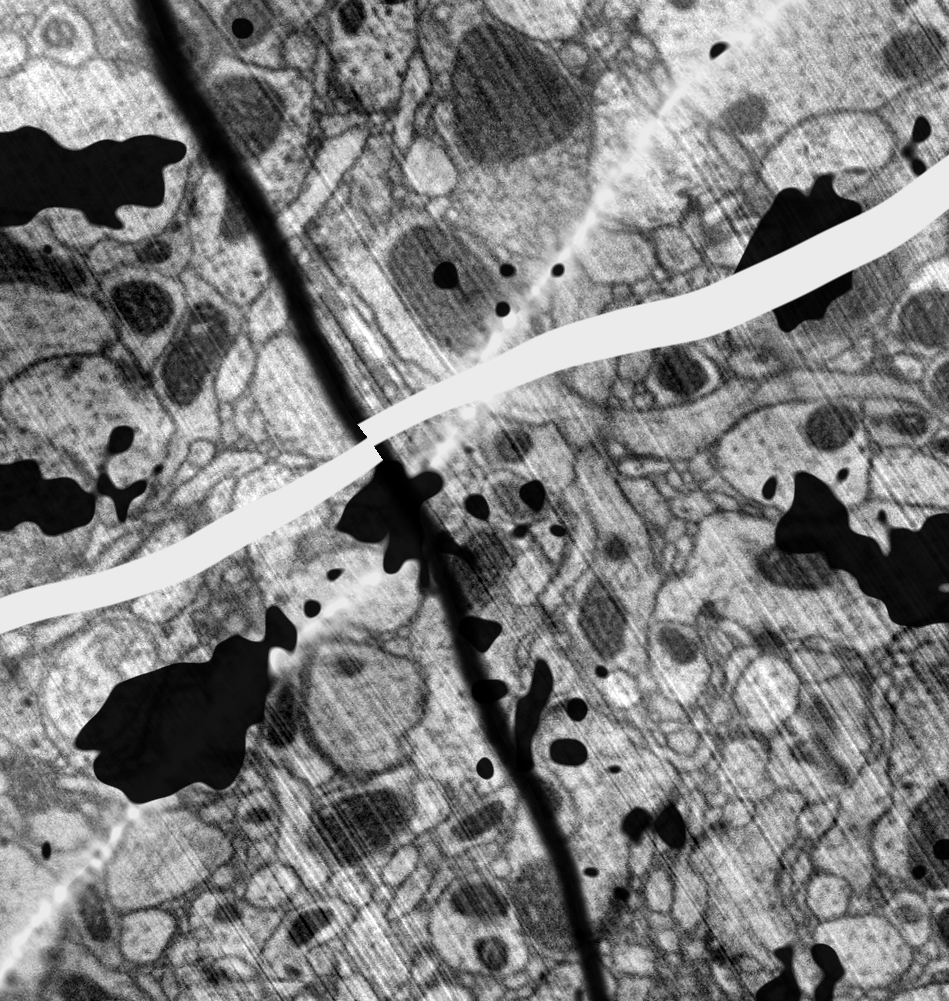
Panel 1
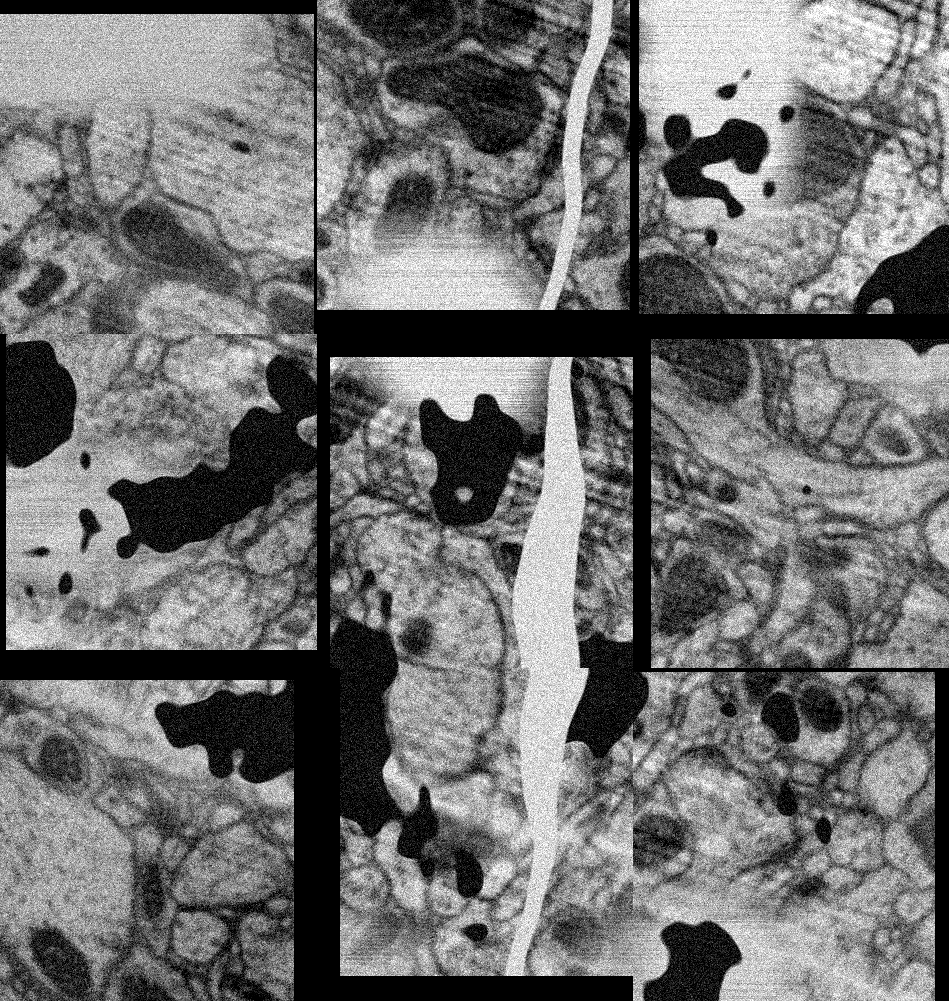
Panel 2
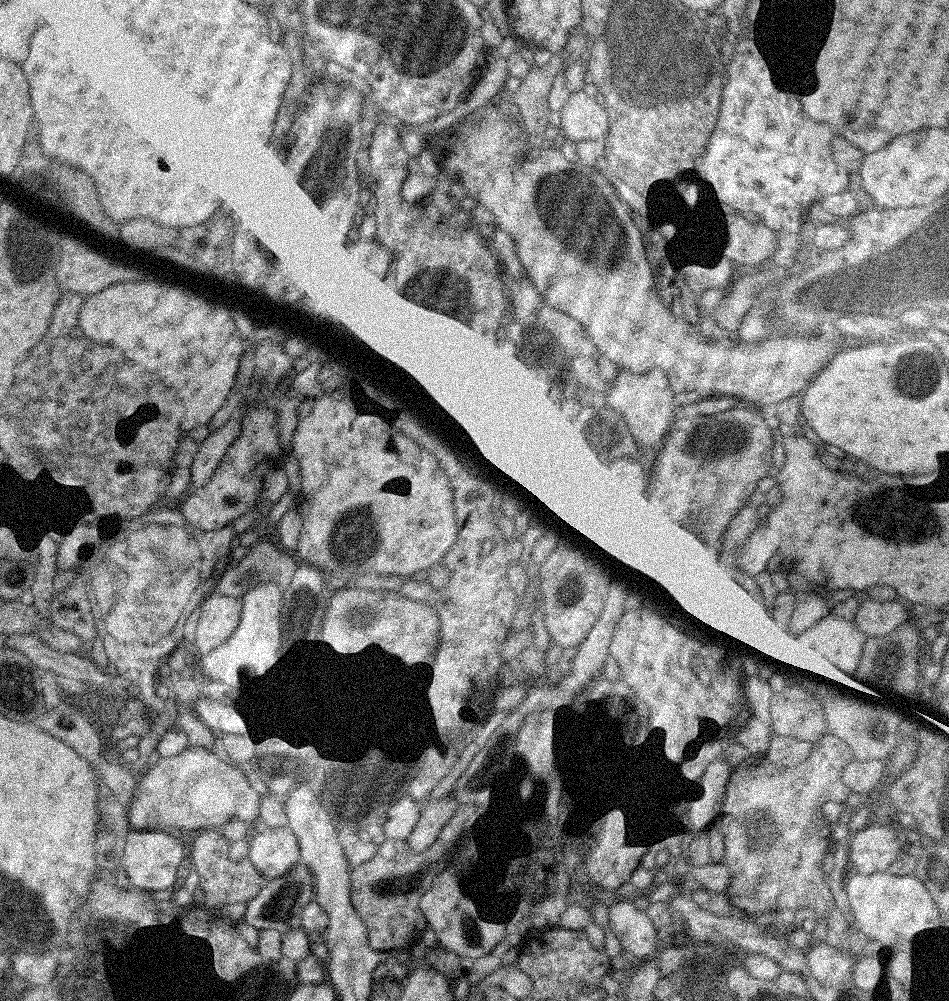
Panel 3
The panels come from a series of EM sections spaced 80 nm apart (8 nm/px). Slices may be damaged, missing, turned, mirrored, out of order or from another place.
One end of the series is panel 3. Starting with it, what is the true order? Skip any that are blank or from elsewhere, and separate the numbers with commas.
3, 2, 1

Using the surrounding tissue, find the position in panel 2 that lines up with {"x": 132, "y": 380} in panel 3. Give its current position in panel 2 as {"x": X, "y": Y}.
{"x": 211, "y": 425}

